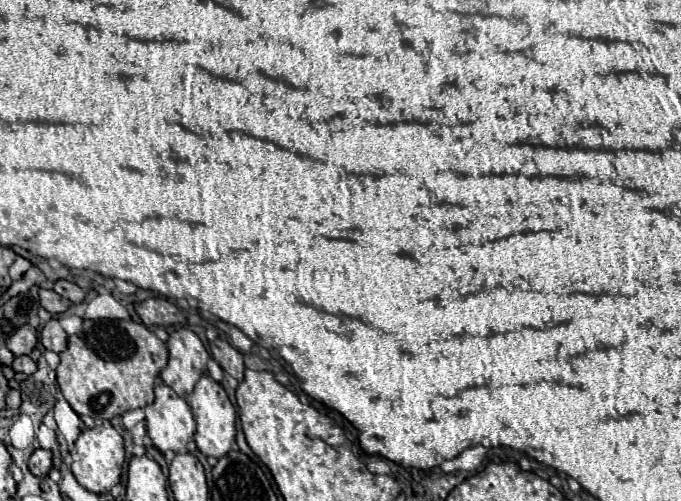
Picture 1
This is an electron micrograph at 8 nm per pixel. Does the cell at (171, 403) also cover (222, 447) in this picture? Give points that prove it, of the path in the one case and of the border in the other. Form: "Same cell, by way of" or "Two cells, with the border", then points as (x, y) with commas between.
Two cells, with the border (185, 398), (185, 400), (188, 402), (188, 405), (192, 408), (196, 420), (196, 432), (194, 433), (193, 443)

